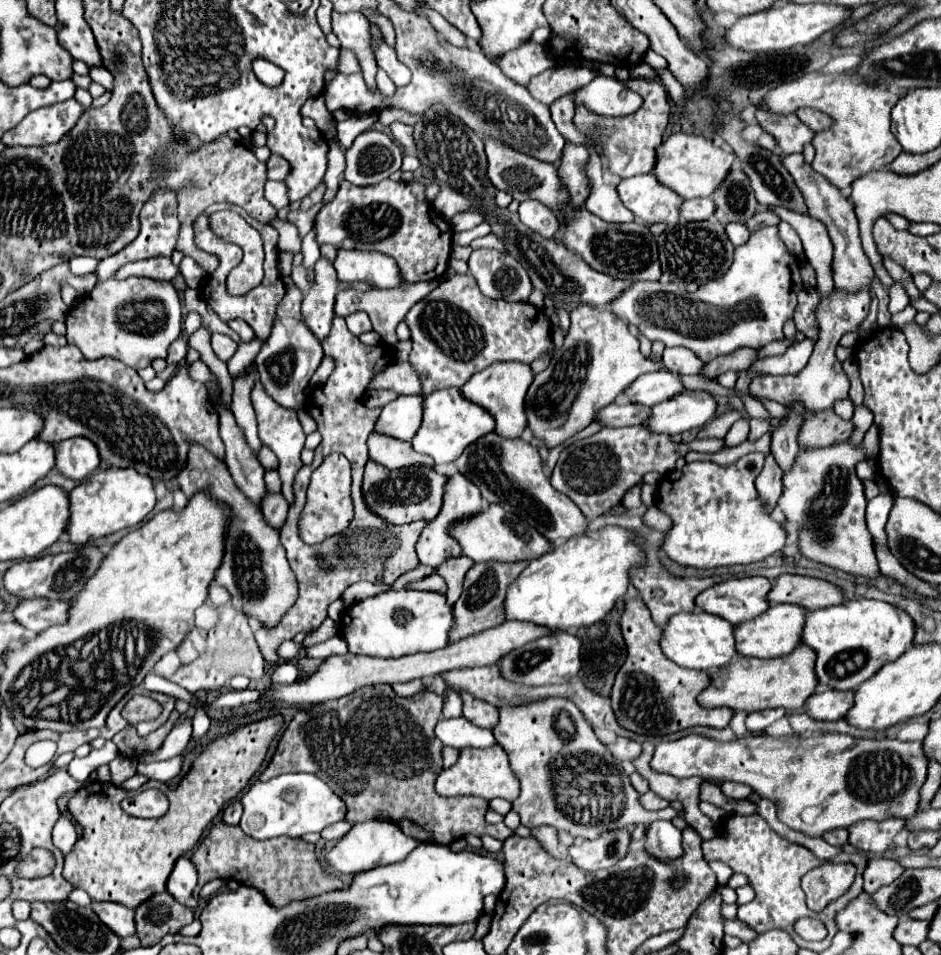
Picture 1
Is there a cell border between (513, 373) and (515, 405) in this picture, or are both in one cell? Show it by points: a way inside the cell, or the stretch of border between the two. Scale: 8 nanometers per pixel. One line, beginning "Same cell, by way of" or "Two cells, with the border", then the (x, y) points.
Same cell, by way of (519, 389)

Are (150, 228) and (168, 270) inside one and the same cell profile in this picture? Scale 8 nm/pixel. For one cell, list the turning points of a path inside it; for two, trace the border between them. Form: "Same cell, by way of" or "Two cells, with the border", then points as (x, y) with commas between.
Two cells, with the border (114, 277), (119, 268), (122, 268), (123, 266), (130, 264), (131, 262), (146, 260), (155, 256), (171, 257)

